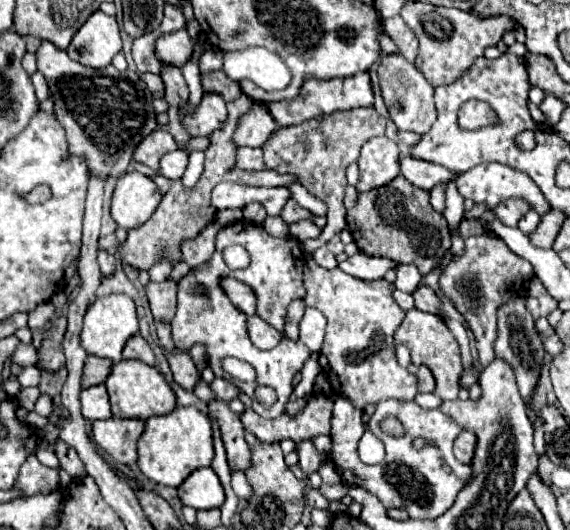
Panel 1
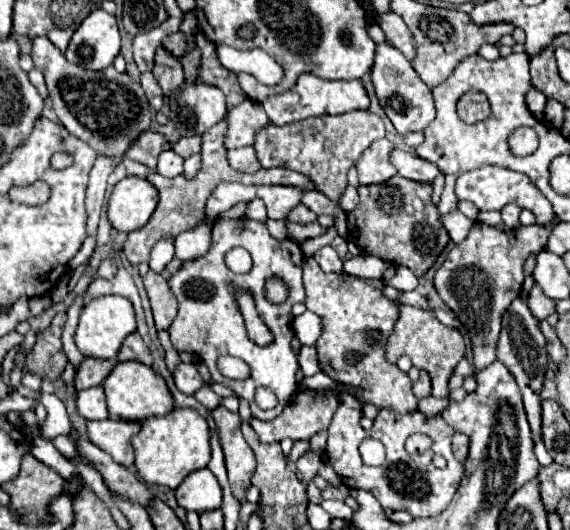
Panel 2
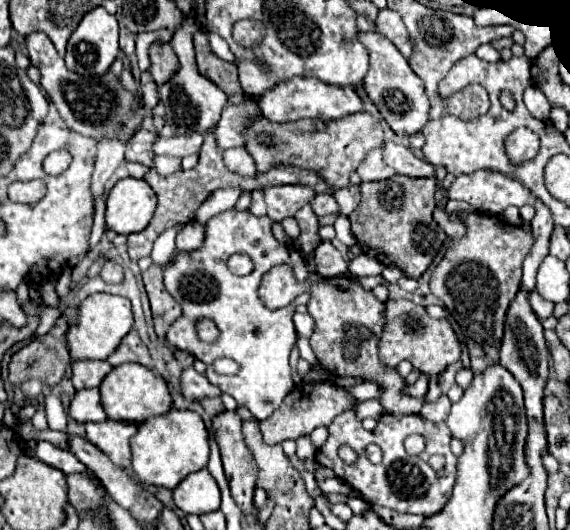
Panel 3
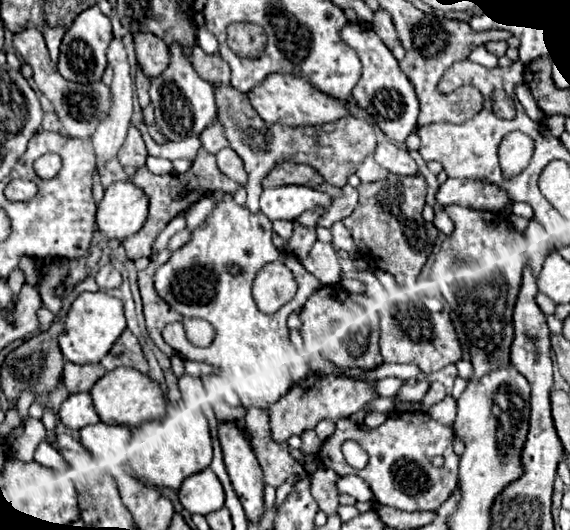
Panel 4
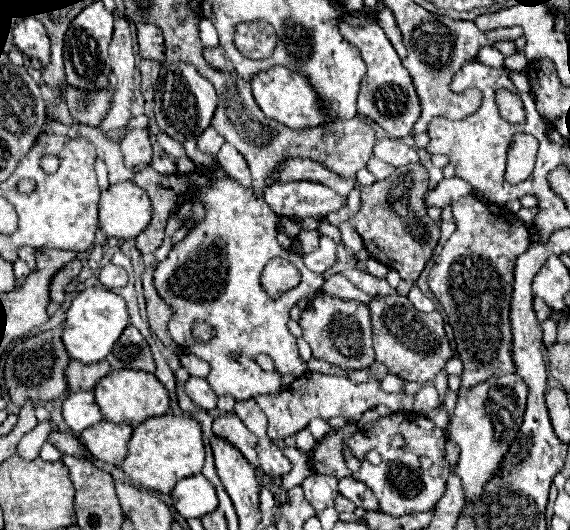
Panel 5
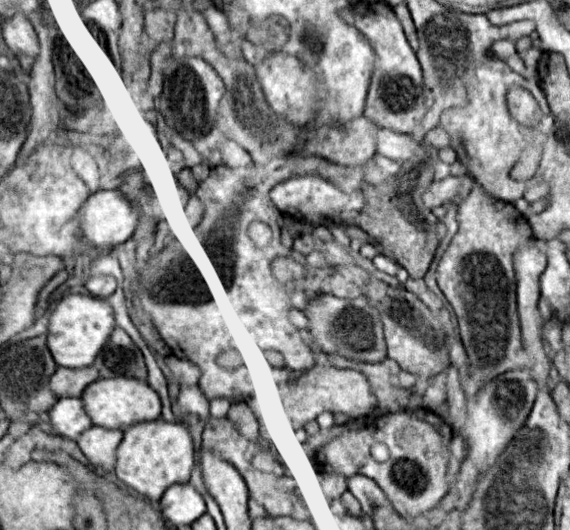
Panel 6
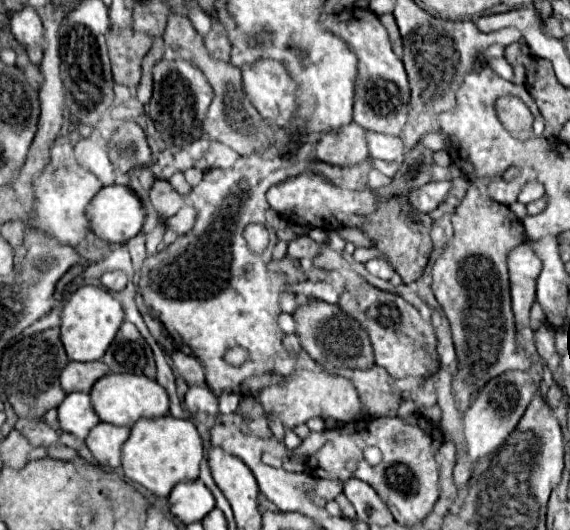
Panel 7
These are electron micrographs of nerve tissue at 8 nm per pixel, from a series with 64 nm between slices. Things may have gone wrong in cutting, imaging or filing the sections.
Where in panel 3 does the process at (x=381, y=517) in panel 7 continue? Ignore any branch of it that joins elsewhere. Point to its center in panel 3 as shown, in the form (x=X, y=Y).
(x=332, y=486)

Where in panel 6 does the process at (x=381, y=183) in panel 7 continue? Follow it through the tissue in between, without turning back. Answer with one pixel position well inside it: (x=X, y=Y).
(x=374, y=176)

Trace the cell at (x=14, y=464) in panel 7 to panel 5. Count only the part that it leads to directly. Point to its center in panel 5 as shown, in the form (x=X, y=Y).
(x=29, y=448)

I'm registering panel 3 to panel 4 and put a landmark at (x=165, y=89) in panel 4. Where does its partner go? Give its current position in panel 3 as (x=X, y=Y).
(x=170, y=87)

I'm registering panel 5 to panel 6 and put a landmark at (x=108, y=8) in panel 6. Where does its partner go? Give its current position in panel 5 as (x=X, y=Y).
(x=99, y=13)

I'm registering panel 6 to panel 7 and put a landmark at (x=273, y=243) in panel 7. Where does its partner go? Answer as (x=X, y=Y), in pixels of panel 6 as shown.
(x=277, y=241)

